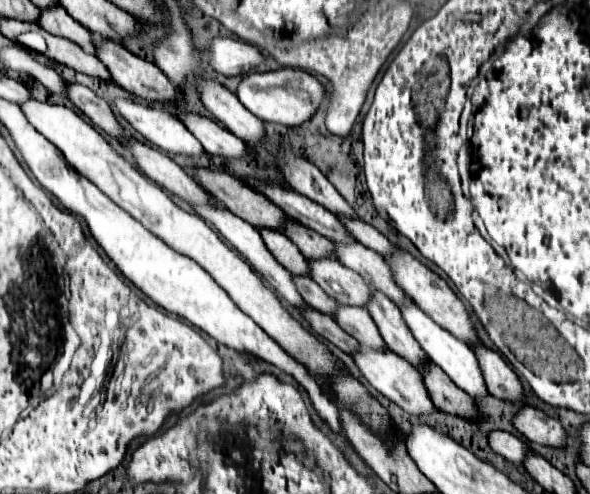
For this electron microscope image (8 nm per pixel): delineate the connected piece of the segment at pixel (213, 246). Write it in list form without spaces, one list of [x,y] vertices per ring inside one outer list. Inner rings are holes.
[[[35,98],[21,102],[19,108],[25,114],[25,118],[29,120],[29,124],[35,126],[35,130],[41,132],[51,144],[55,144],[73,168],[81,170],[81,174],[85,174],[101,192],[105,192],[113,202],[117,202],[117,206],[127,210],[149,232],[159,236],[167,246],[189,256],[201,268],[205,268],[211,274],[211,278],[229,294],[229,298],[247,316],[251,316],[273,340],[277,340],[277,344],[283,344],[287,352],[295,354],[301,362],[305,362],[317,374],[327,376],[333,390],[337,390],[337,396],[341,398],[341,402],[345,402],[351,410],[355,410],[361,418],[365,418],[365,422],[369,422],[369,414],[373,414],[377,430],[385,430],[385,426],[393,426],[387,410],[367,392],[367,388],[347,372],[343,362],[337,356],[333,356],[319,338],[315,338],[309,330],[301,328],[301,324],[297,320],[293,320],[293,316],[277,300],[275,292],[271,288],[267,288],[261,282],[261,278],[257,278],[257,274],[251,270],[251,266],[235,250],[231,250],[219,238],[219,234],[207,226],[207,222],[201,216],[179,208],[165,194],[165,190],[159,184],[145,178],[145,174],[141,174],[135,166],[131,166],[105,140],[105,136],[101,136],[91,124],[87,124],[71,108],[67,108],[63,104],[39,102]]]

